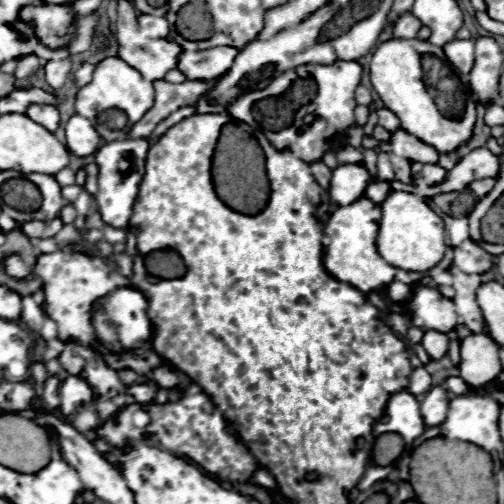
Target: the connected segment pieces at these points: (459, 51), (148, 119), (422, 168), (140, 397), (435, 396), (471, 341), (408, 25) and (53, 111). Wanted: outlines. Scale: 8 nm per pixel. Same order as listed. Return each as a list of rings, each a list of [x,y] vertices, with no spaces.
[[[452,40],[444,46],[448,60],[466,76],[474,66],[474,42],[472,40]]]
[[[218,78],[214,80],[186,80],[182,84],[170,84],[166,80],[156,80],[156,100],[154,106],[144,114],[142,120],[138,120],[132,126],[130,136],[132,138],[148,138],[152,136],[154,128],[160,120],[176,112],[180,106],[196,104],[200,98],[210,94],[218,84]]]
[[[412,164],[412,178],[416,186],[436,186],[444,182],[446,174],[448,172],[440,164]]]
[[[132,384],[126,390],[138,404],[150,404],[156,396],[156,388],[150,384]]]
[[[432,386],[420,404],[420,412],[428,426],[442,424],[448,412],[448,392],[442,386]]]
[[[470,334],[460,342],[460,378],[470,386],[490,384],[502,370],[496,342],[486,334]]]
[[[406,12],[406,14],[400,16],[400,20],[394,24],[392,36],[398,38],[398,40],[402,40],[402,38],[414,38],[414,36],[418,34],[420,26],[422,26],[422,24],[420,24],[410,12]]]
[[[34,104],[32,108],[28,108],[26,116],[32,118],[34,122],[42,124],[50,132],[56,132],[58,126],[60,126],[60,112],[58,112],[58,108],[52,108],[48,104]]]

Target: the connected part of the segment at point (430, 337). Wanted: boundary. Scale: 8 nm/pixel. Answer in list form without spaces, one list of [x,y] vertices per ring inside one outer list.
[[[426,332],[420,344],[424,346],[432,360],[440,360],[448,350],[448,338],[442,332]]]

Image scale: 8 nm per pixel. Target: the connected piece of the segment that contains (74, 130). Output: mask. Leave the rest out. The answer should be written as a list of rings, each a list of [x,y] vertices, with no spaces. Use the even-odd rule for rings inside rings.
[[[76,114],[66,124],[66,142],[70,152],[74,152],[76,156],[90,156],[98,150],[102,138],[98,136],[90,120]]]

